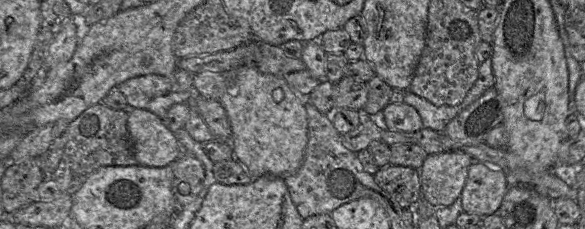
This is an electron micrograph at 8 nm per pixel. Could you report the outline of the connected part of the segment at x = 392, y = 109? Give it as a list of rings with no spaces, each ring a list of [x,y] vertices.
[[[389,103],[380,114],[385,129],[416,133],[423,128],[418,111],[406,103]]]

